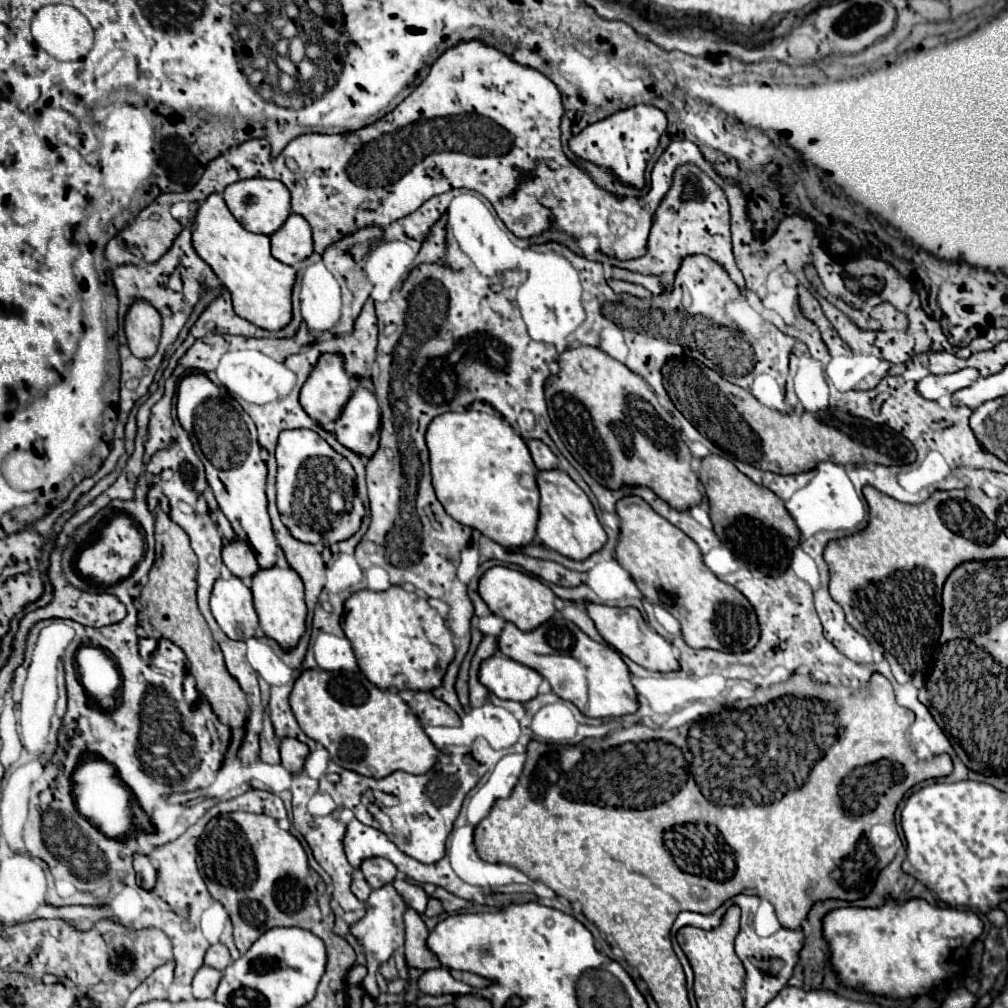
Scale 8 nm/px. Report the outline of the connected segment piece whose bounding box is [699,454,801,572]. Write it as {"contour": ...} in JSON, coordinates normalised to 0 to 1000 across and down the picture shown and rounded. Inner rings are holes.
{"contour":[[[709,450],[695,456],[693,476],[701,492],[709,530],[725,548],[729,548],[729,554],[747,563],[779,567],[785,560],[787,546],[793,542],[795,528],[789,516],[781,510],[777,496],[765,486],[743,478],[743,474],[739,474],[727,458]]]}

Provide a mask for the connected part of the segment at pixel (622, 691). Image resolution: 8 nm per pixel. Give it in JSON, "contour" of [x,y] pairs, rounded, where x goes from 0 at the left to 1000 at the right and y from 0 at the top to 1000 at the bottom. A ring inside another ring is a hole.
{"contour":[[[553,607],[545,617],[537,619],[529,627],[517,627],[511,619],[503,617],[495,631],[495,645],[507,655],[533,665],[547,679],[555,692],[570,698],[580,710],[620,710],[632,706],[634,702],[632,687],[626,679],[626,669],[616,649],[602,639],[586,635],[568,617],[561,615],[557,607]],[[576,649],[582,649],[582,653]]]}

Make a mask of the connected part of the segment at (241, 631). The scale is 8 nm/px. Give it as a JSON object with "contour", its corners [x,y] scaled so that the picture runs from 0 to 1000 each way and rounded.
{"contour":[[[233,571],[225,575],[217,573],[209,589],[209,607],[229,635],[247,635],[255,631],[257,615],[251,603],[251,591],[241,575]]]}

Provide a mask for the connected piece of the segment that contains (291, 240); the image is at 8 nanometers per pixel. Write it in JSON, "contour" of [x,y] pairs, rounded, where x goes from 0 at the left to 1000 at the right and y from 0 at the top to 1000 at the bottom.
{"contour":[[[289,212],[285,220],[269,232],[269,252],[289,264],[307,256],[307,252],[311,252],[307,220],[297,212]]]}

